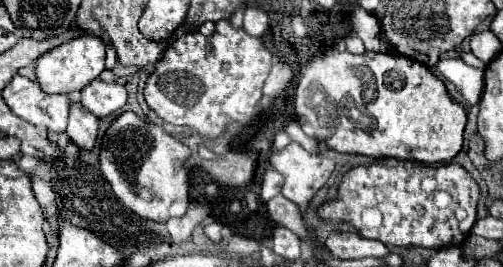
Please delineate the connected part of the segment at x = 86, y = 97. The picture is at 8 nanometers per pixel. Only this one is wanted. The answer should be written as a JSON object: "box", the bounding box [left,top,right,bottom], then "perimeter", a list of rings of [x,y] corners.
{"box":[80,80,126,118],"perimeter":[[[94,80],[80,92],[80,102],[98,118],[106,118],[126,104],[126,90],[120,84]]]}

